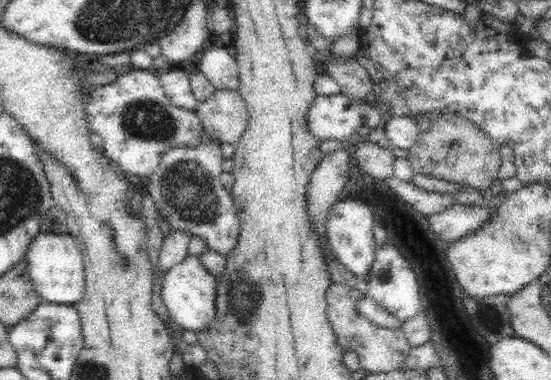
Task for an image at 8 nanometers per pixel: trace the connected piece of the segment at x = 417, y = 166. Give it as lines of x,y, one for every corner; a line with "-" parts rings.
447,110
411,113
410,117
417,125
418,135
408,148
406,160
415,175
443,178
447,182
470,186
478,191
489,188
498,177
502,165
500,147
469,119

